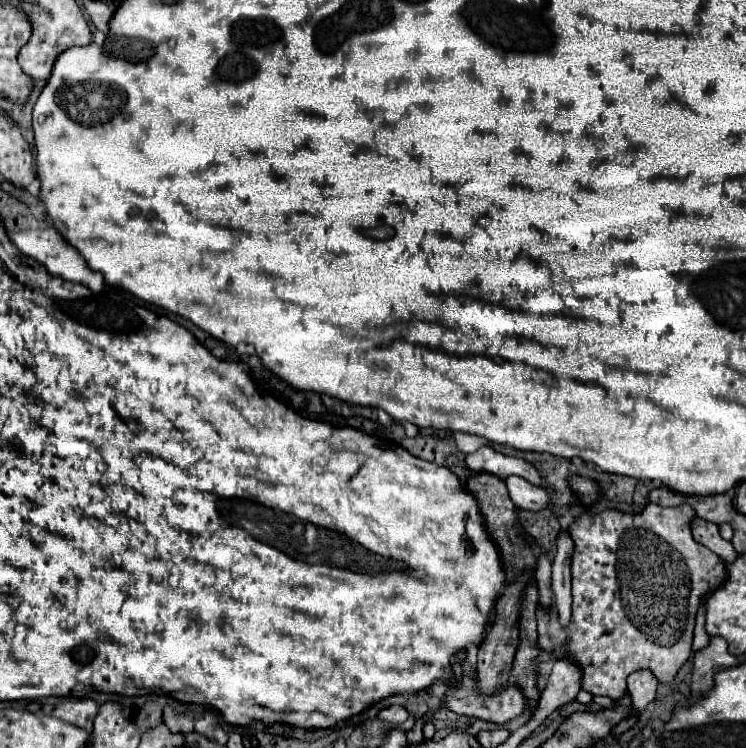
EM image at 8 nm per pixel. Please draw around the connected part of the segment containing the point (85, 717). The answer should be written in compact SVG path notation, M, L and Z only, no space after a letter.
M66 700L66 702L60 702L52 716L72 724L72 726L78 726L82 730L90 730L92 728L92 720L98 712L98 704L94 700Z

